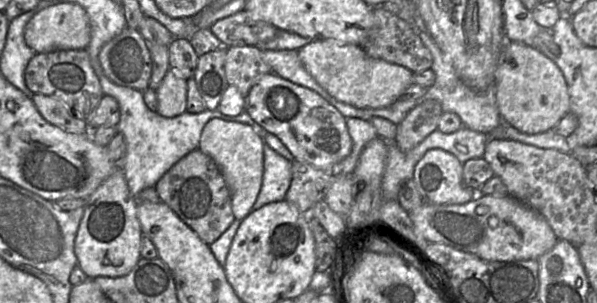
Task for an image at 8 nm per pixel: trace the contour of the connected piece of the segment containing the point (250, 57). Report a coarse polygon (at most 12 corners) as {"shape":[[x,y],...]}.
{"shape":[[226,47],[227,82],[245,98],[273,73],[258,47]]}

